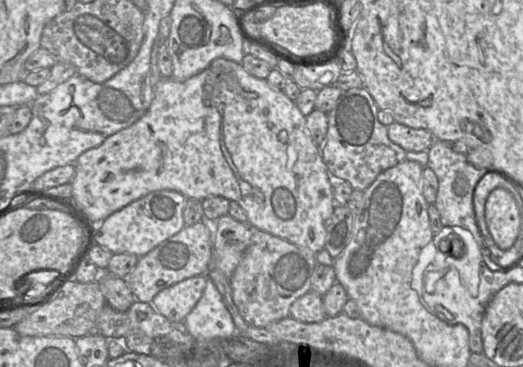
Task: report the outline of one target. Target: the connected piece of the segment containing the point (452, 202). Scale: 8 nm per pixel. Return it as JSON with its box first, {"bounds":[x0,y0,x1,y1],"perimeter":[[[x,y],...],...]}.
{"bounds":[428,140,502,271],"perimeter":[[[435,140],[428,149],[428,167],[436,174],[439,181],[439,189],[435,206],[440,213],[443,226],[459,226],[470,231],[482,252],[484,263],[491,271],[502,270],[493,261],[483,237],[479,231],[473,206],[474,190],[480,179],[489,171],[479,169],[468,162],[466,154],[455,152],[451,144],[443,140]]]}

